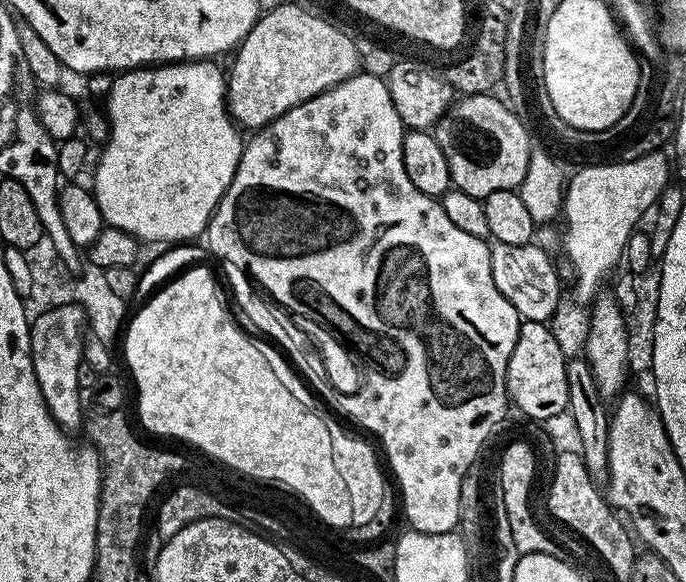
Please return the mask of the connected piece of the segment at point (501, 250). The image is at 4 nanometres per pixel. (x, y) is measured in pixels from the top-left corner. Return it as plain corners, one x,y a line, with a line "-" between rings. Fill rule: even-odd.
493,243
490,254
490,270
494,274
494,286
514,306
514,310
524,320
551,321
556,308
562,303
560,297
560,276
552,265
552,260
538,246
539,243
522,246
506,246

